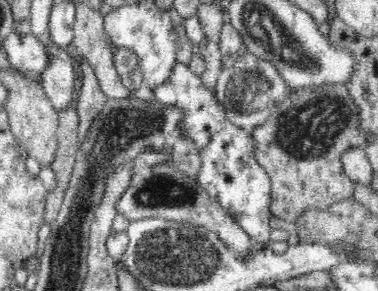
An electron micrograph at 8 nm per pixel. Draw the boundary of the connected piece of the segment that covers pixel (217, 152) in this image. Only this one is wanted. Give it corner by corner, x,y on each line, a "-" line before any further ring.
177,62
174,72
170,76
166,85
154,90
155,100
162,107
178,109
182,113
182,124
175,131
176,137
182,135
183,140
190,141
198,151
200,159
200,170
198,172
197,183
206,191
212,199
220,203
233,218
237,218
238,225
250,236
255,244
268,245
270,241
270,218
269,196
271,180
265,169
257,162
255,151
257,150
256,140
252,134
236,127
226,115
222,104
218,101
217,95
208,86
203,84
202,79
195,75
182,62

